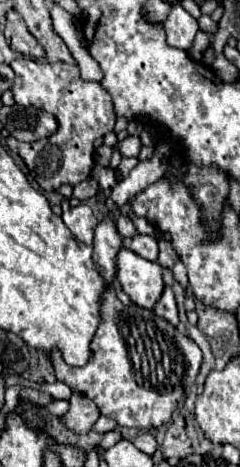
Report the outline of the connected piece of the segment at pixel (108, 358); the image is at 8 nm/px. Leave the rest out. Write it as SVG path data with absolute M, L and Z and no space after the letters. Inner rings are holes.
M106 216L98 224L96 236L94 236L94 264L106 282L106 290L102 292L102 322L98 324L98 330L90 342L90 352L92 352L90 362L80 368L68 366L62 360L62 356L58 354L58 350L52 350L48 354L48 358L54 366L56 378L60 382L68 384L72 388L72 392L80 392L80 394L88 396L90 400L94 400L100 414L116 420L120 426L152 430L152 428L158 428L170 420L172 412L178 406L178 400L184 394L184 386L194 384L200 364L202 364L202 350L198 348L198 344L192 338L184 336L168 320L158 318L152 310L146 310L140 306L130 308L118 300L118 296L114 292L114 278L116 278L116 254L120 248L122 248L120 234L116 232L116 226L110 220L110 216Z

